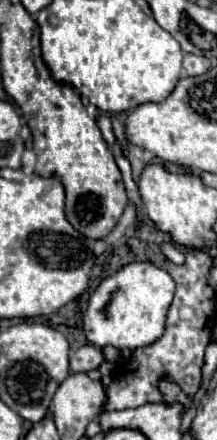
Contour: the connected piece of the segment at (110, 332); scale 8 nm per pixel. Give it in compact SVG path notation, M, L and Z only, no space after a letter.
M133 261L123 265L115 275L107 277L101 281L101 285L95 289L95 293L89 299L89 307L85 311L83 323L85 323L85 335L87 339L95 345L95 347L105 347L105 345L113 345L117 349L137 349L137 347L145 347L155 343L163 331L165 331L165 317L171 305L175 293L175 281L173 277L159 267L153 261Z

